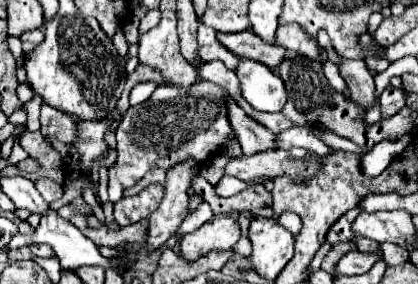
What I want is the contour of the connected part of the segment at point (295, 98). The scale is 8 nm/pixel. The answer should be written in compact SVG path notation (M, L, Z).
M293 54L289 60L285 60L279 66L279 76L285 82L287 88L287 104L283 106L281 114L291 120L295 126L305 126L305 124L313 124L315 120L319 120L325 128L333 130L335 134L353 140L359 146L373 146L377 142L381 142L381 134L379 134L379 124L365 124L363 120L364 110L359 104L353 104L353 100L343 98L339 108L339 92L335 92L327 80L323 80L323 70L321 64L317 60L309 60L305 56Z

